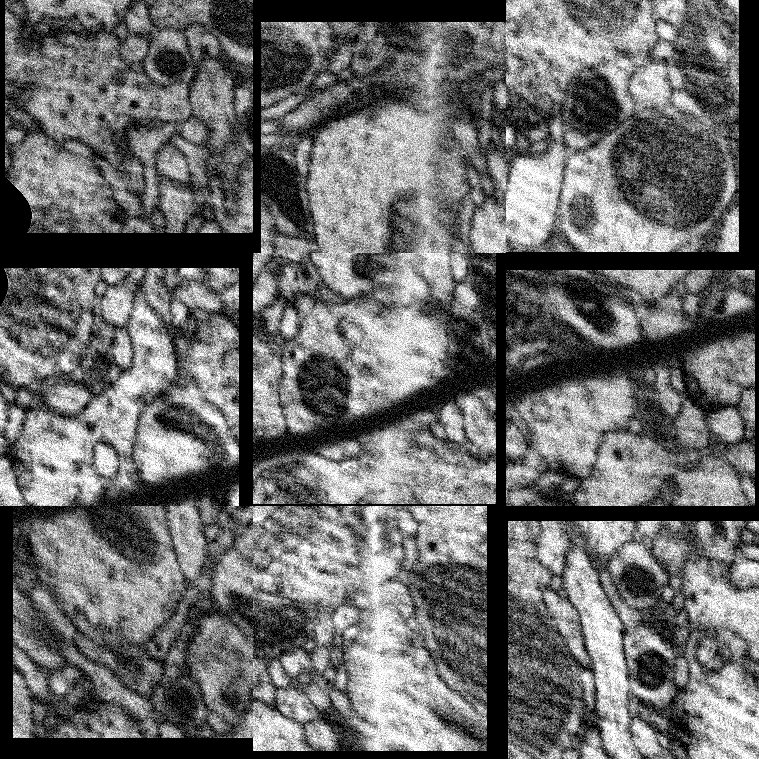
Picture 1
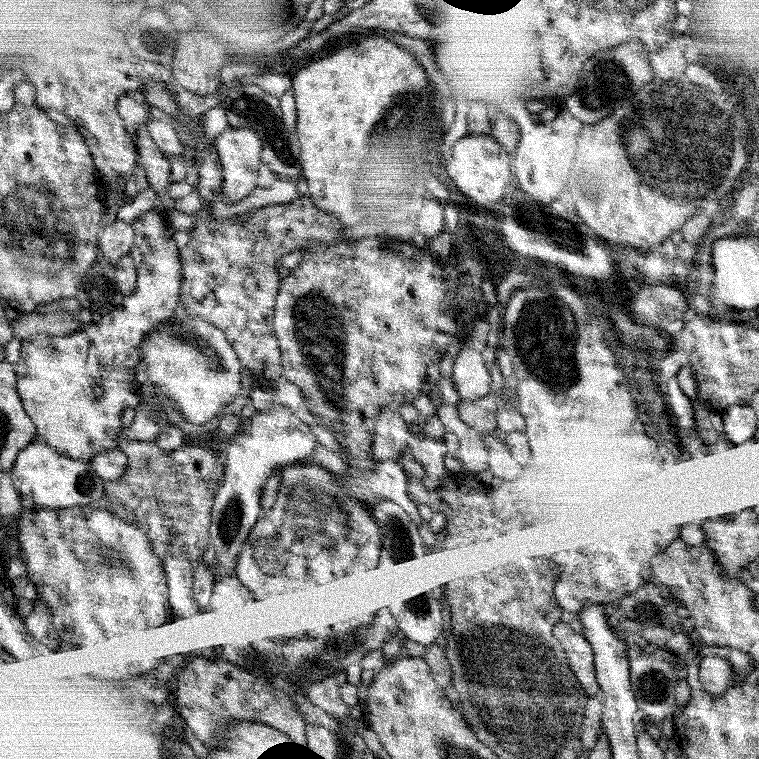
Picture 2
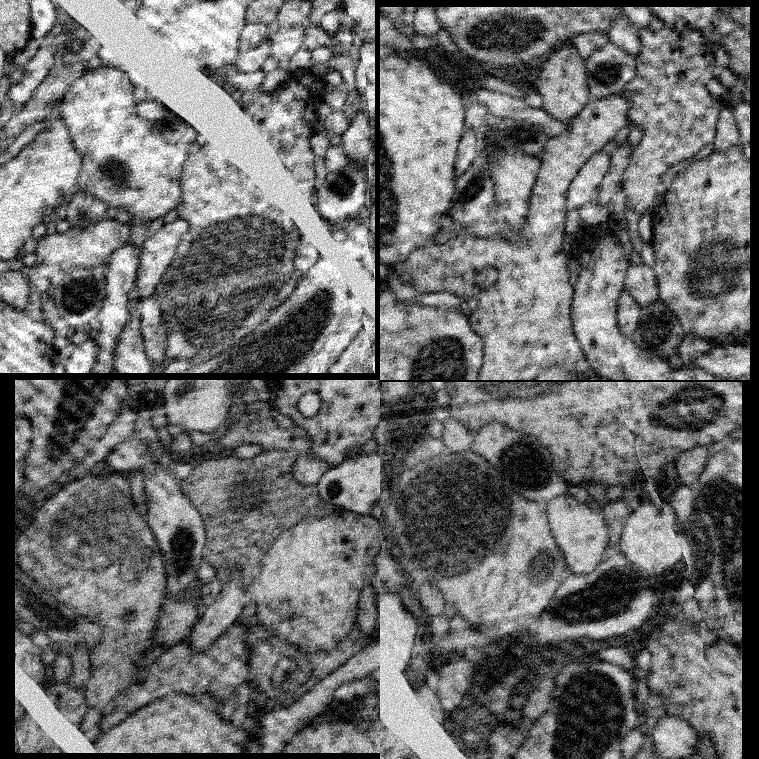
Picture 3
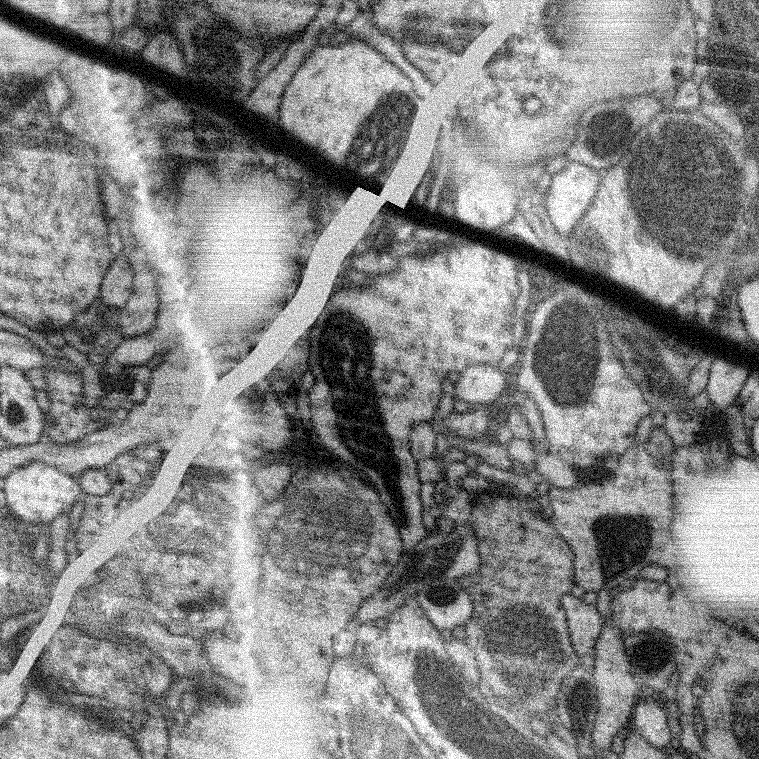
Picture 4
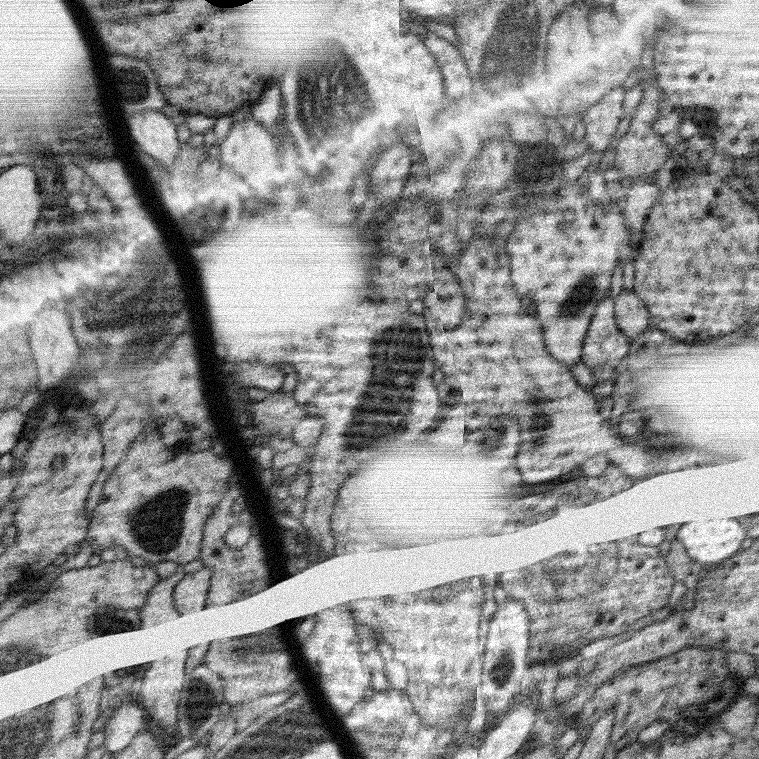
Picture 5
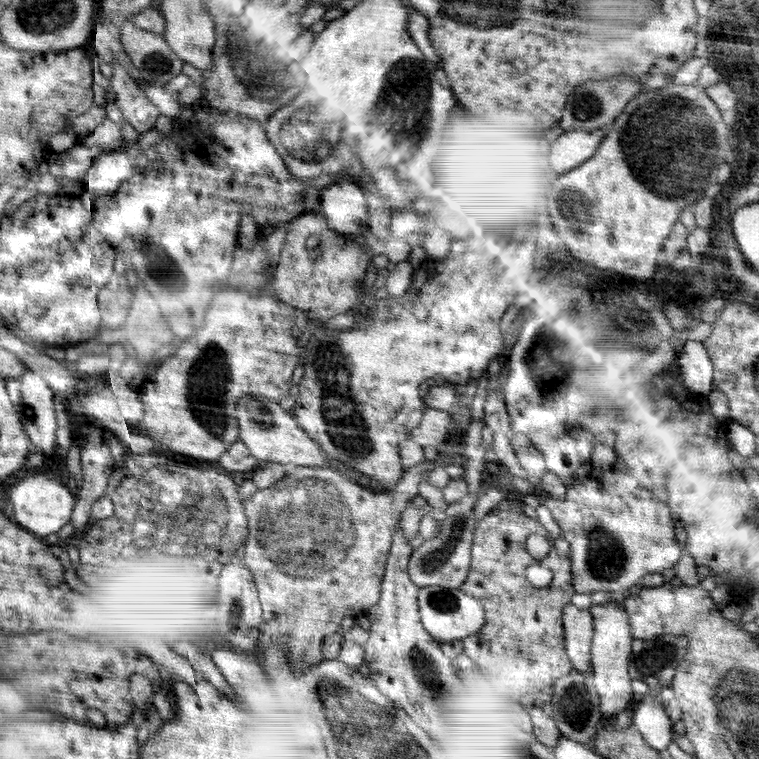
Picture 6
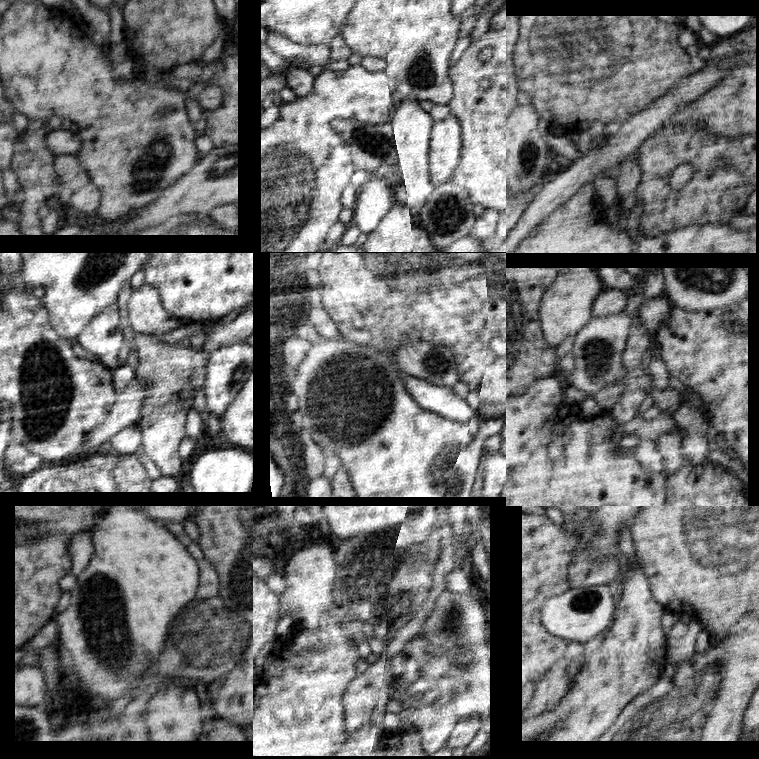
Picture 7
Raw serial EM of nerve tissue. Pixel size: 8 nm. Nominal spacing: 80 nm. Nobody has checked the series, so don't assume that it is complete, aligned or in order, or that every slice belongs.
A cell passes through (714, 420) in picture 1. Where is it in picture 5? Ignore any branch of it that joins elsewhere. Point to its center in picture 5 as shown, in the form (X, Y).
(3, 433)

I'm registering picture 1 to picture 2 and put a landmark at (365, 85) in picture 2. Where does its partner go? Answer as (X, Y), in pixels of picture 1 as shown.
(381, 147)

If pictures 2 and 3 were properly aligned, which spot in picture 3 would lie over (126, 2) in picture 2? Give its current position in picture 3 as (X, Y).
(633, 36)

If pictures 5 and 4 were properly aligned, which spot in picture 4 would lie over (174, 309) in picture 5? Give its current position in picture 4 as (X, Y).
(625, 332)

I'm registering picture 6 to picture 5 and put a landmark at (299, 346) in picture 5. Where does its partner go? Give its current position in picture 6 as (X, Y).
(423, 360)

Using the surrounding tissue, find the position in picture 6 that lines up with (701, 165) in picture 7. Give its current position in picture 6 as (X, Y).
(62, 664)

